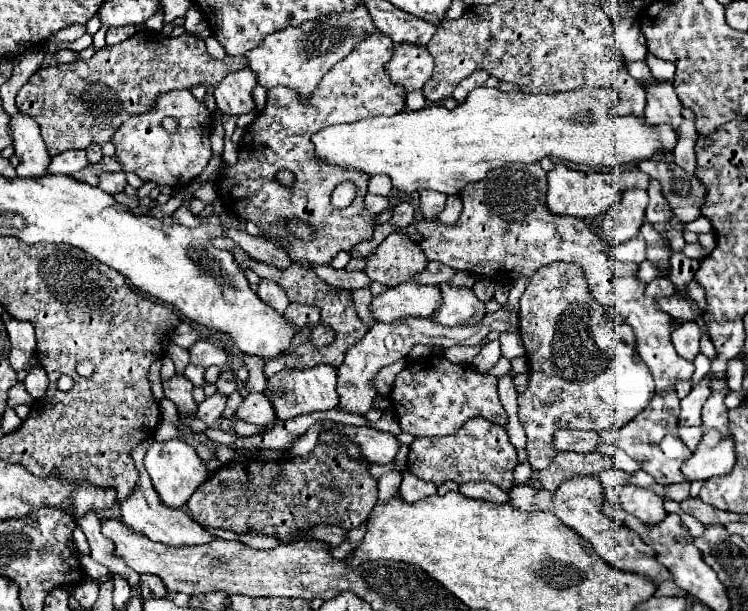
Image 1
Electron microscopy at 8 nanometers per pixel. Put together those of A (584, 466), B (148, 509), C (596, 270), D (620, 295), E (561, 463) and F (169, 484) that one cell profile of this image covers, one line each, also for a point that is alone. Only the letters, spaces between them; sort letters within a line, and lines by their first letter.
A E
B
C D
F

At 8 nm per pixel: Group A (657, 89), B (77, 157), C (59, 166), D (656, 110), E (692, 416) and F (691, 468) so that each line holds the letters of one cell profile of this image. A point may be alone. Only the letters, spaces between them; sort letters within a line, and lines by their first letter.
A D
B C
E
F

